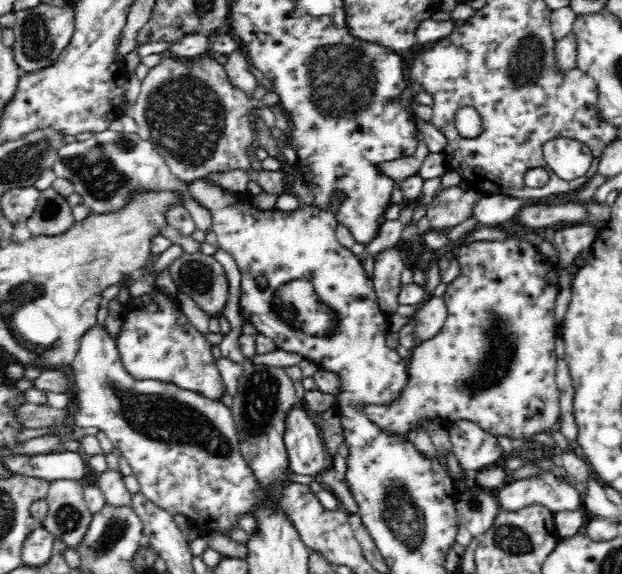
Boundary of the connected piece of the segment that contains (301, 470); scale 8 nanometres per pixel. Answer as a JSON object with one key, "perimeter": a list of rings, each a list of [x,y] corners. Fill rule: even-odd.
{"perimeter":[[[295,406],[285,415],[284,443],[290,471],[318,479],[331,467],[332,456],[317,423]]]}

